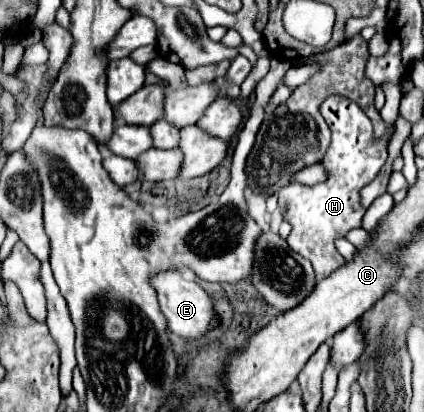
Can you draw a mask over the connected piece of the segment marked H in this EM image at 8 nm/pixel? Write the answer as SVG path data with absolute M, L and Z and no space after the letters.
M330 97L320 105L320 113L332 129L332 143L326 157L322 159L322 165L330 167L330 177L324 183L312 187L306 187L302 183L284 187L278 193L278 205L282 211L282 219L292 225L292 233L286 239L288 245L312 263L318 279L324 279L346 263L344 257L336 251L334 239L344 237L350 229L362 227L366 207L360 203L360 191L374 181L374 177L386 163L388 143L396 127L392 127L384 137L374 141L370 137L370 131L366 133L366 129L370 127L364 127L360 123L348 123L348 113L338 113L338 107L330 105Z

